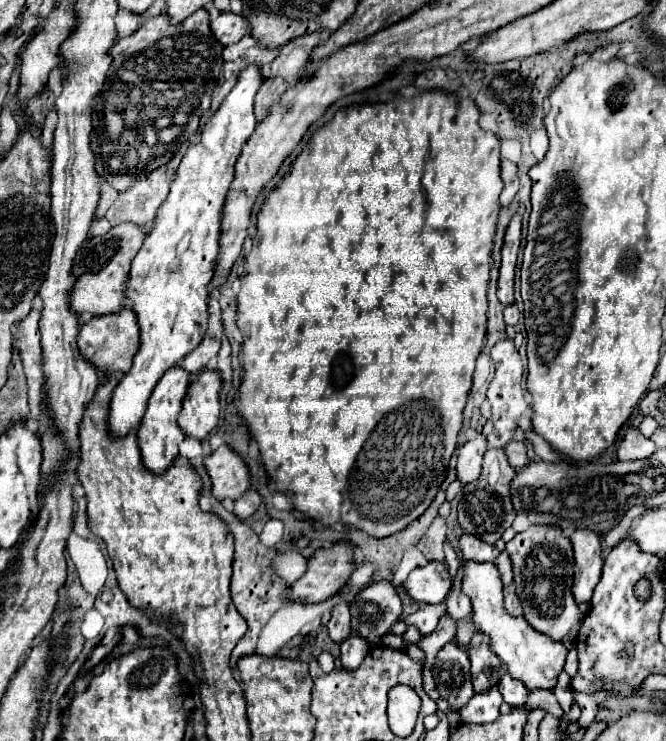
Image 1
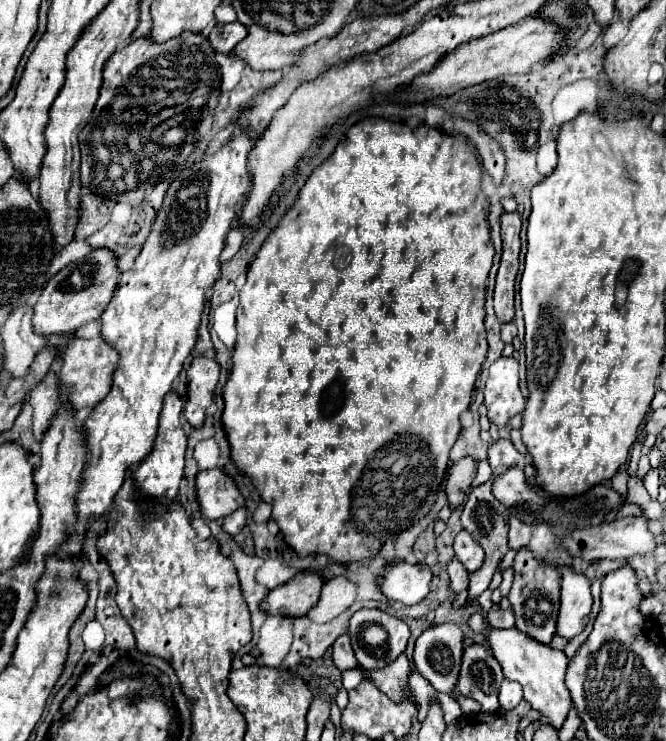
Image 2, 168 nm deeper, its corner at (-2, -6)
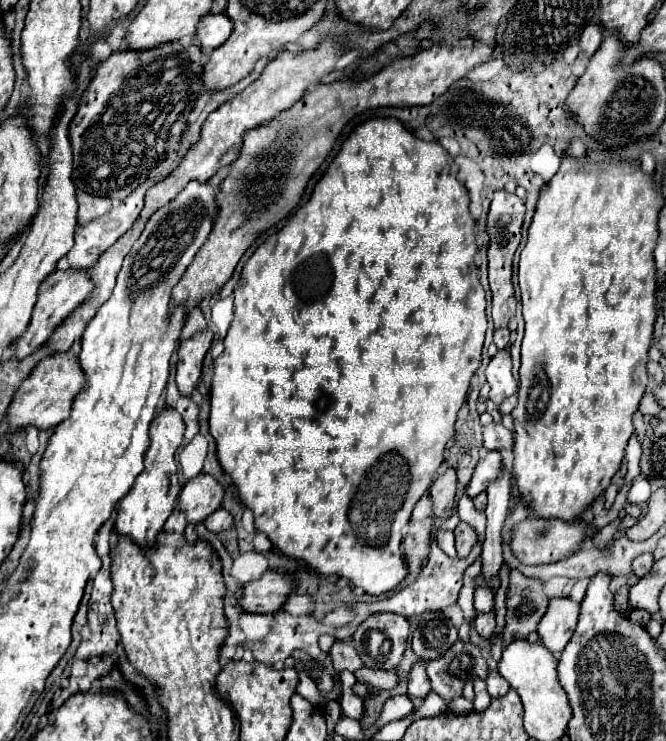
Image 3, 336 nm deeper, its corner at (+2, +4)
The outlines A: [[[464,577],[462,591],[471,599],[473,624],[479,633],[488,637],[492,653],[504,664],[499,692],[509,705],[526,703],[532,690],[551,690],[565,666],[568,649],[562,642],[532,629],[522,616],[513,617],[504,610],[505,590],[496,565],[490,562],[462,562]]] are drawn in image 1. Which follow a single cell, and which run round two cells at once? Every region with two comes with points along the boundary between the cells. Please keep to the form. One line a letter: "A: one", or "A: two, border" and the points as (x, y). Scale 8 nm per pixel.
A: two, border (504, 671), (518, 679), (529, 691)

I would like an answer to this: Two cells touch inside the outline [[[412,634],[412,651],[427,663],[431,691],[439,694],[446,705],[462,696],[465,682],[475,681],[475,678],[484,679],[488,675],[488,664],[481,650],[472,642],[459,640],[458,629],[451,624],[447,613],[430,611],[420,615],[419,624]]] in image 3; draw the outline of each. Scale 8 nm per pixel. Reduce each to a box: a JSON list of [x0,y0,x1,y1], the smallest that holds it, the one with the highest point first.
[[412,611,459,663],[427,639,488,705]]

